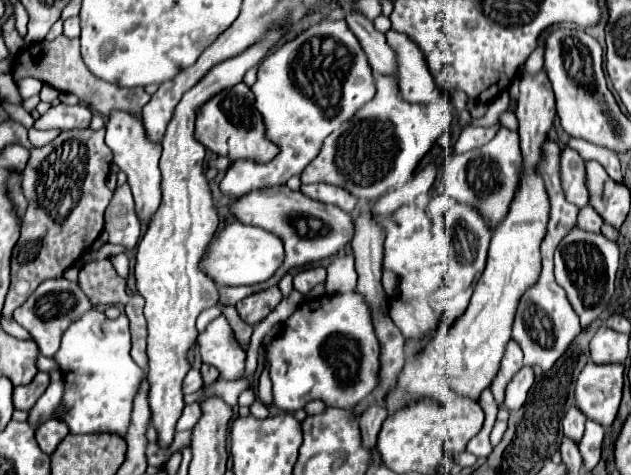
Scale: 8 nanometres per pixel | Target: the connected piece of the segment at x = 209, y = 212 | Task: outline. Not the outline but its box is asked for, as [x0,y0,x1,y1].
[136,32,284,448]

